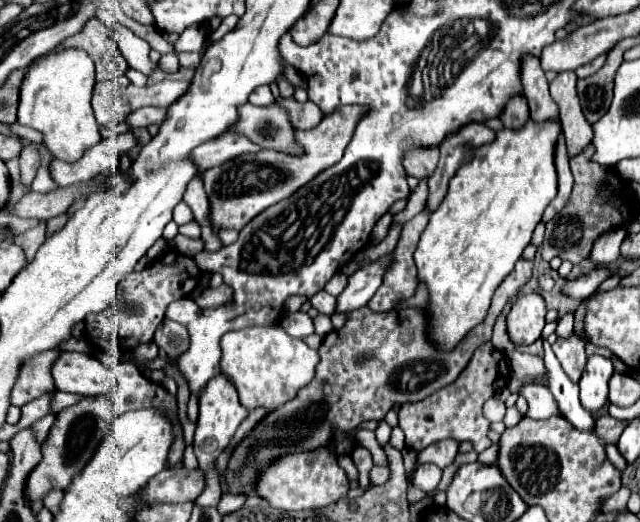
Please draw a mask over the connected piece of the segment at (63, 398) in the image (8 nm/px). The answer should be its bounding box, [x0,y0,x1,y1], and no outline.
[53,391,83,411]

